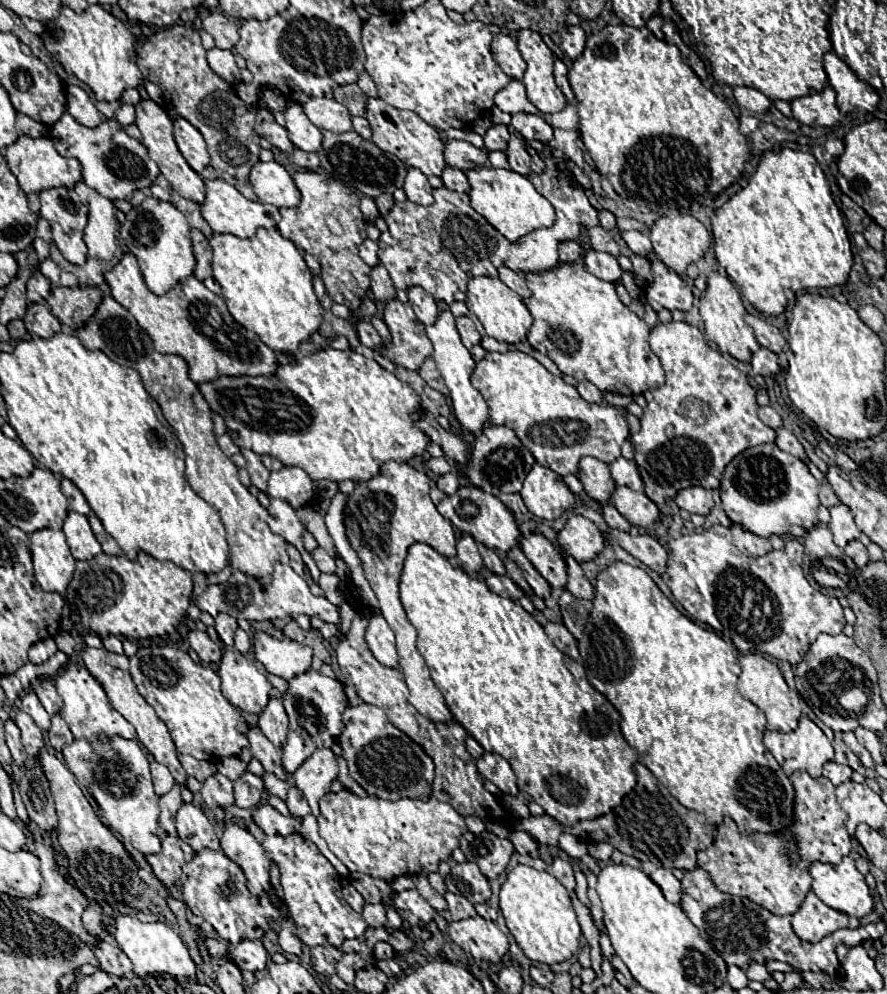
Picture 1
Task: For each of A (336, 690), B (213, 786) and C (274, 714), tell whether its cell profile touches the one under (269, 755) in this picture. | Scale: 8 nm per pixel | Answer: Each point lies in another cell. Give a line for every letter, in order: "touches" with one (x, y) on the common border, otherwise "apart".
A: touches (281, 764)
B: apart
C: touches (267, 738)

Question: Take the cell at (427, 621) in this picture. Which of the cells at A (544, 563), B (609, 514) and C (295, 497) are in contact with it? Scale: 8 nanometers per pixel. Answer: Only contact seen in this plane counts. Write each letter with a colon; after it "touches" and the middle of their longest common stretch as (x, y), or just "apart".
A: apart
B: apart
C: apart

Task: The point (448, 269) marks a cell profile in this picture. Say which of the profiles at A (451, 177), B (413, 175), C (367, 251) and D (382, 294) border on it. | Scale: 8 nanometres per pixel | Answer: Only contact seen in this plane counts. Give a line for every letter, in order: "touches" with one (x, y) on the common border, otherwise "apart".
A: touches (454, 190)
B: touches (423, 205)
C: touches (377, 252)
D: touches (388, 274)

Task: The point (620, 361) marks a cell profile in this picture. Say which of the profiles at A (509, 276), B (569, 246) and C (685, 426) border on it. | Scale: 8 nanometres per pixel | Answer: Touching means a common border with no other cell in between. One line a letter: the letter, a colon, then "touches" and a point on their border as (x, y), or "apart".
A: touches (528, 287)
B: touches (571, 261)
C: touches (660, 363)

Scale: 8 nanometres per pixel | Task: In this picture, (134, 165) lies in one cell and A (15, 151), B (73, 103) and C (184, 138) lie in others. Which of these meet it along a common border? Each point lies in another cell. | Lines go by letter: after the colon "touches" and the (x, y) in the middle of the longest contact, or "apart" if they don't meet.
A: touches (66, 157)
B: touches (82, 123)
C: apart

